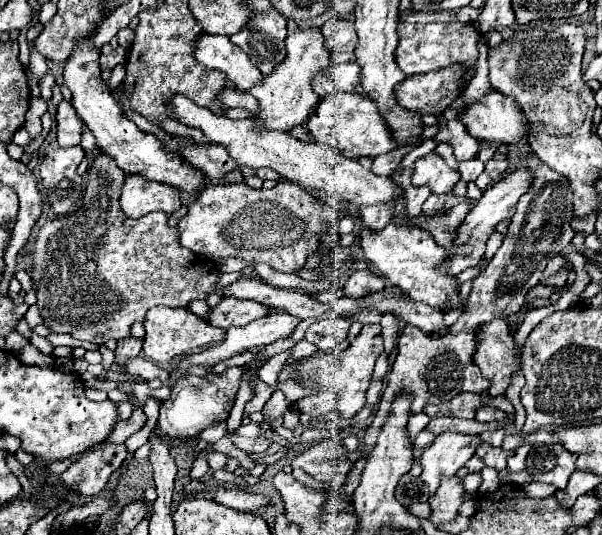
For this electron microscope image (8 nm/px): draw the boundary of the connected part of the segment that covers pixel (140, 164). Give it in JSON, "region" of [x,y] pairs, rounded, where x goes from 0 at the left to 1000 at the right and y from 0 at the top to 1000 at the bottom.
{"region":[[[151,69],[135,73],[135,80],[125,88],[121,103],[108,118],[108,159],[121,174],[121,200],[128,215],[138,222],[138,230],[151,241],[151,249],[161,260],[161,275],[168,286],[184,290],[194,308],[208,323],[231,323],[251,338],[287,346],[291,353],[311,357],[311,361],[331,361],[341,353],[341,338],[347,338],[331,316],[321,316],[321,308],[307,308],[301,301],[297,286],[281,282],[254,249],[238,249],[221,226],[214,226],[204,207],[198,204],[194,189],[188,185],[184,170],[178,166],[174,151],[168,148],[164,133],[164,95],[151,84]]]}

